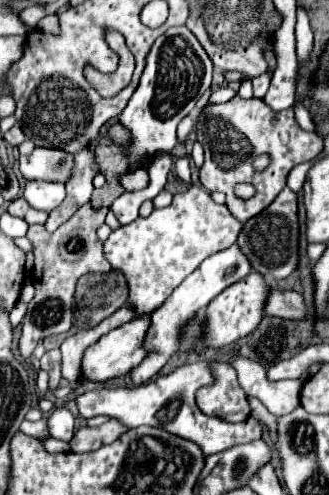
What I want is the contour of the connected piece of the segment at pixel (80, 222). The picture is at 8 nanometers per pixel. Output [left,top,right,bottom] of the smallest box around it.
[19,203,111,359]

